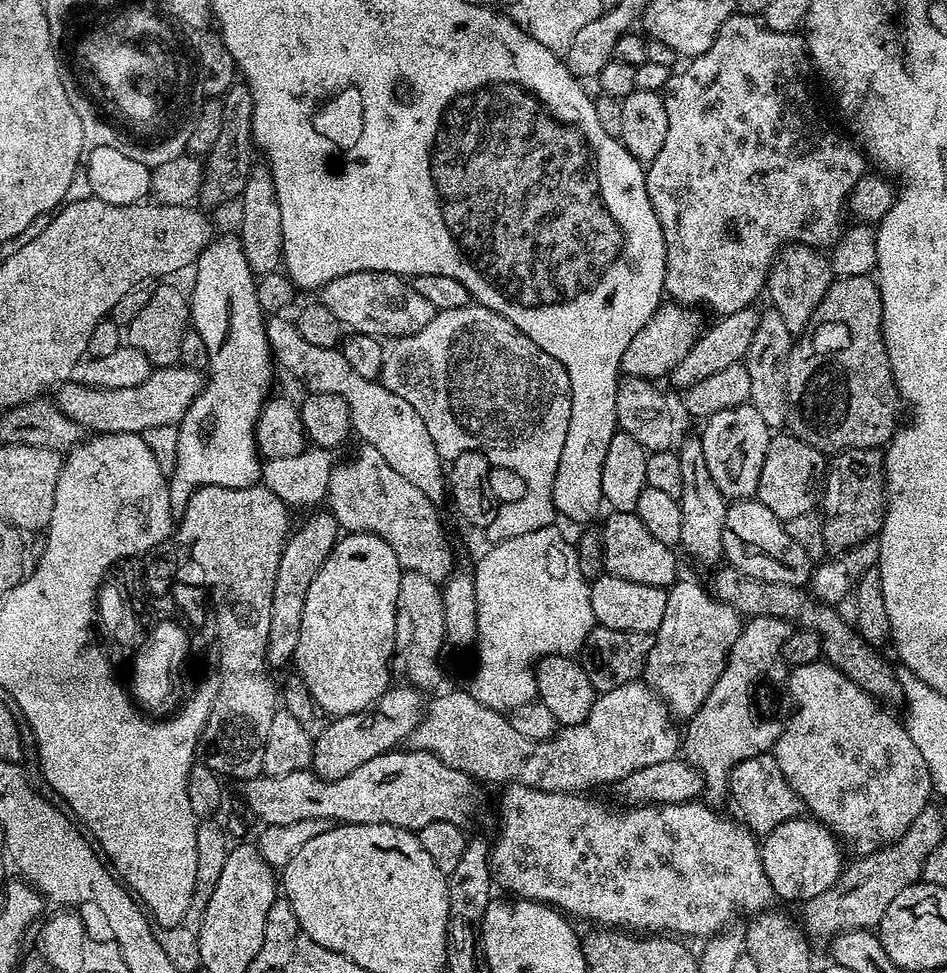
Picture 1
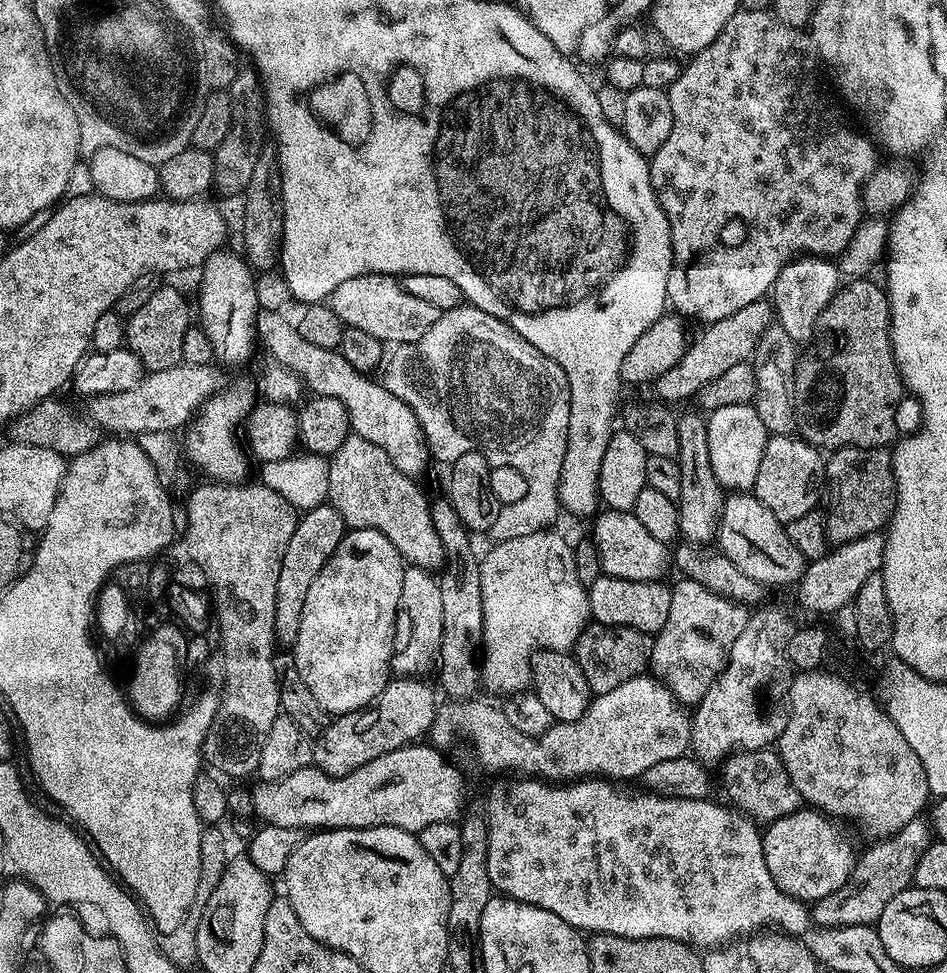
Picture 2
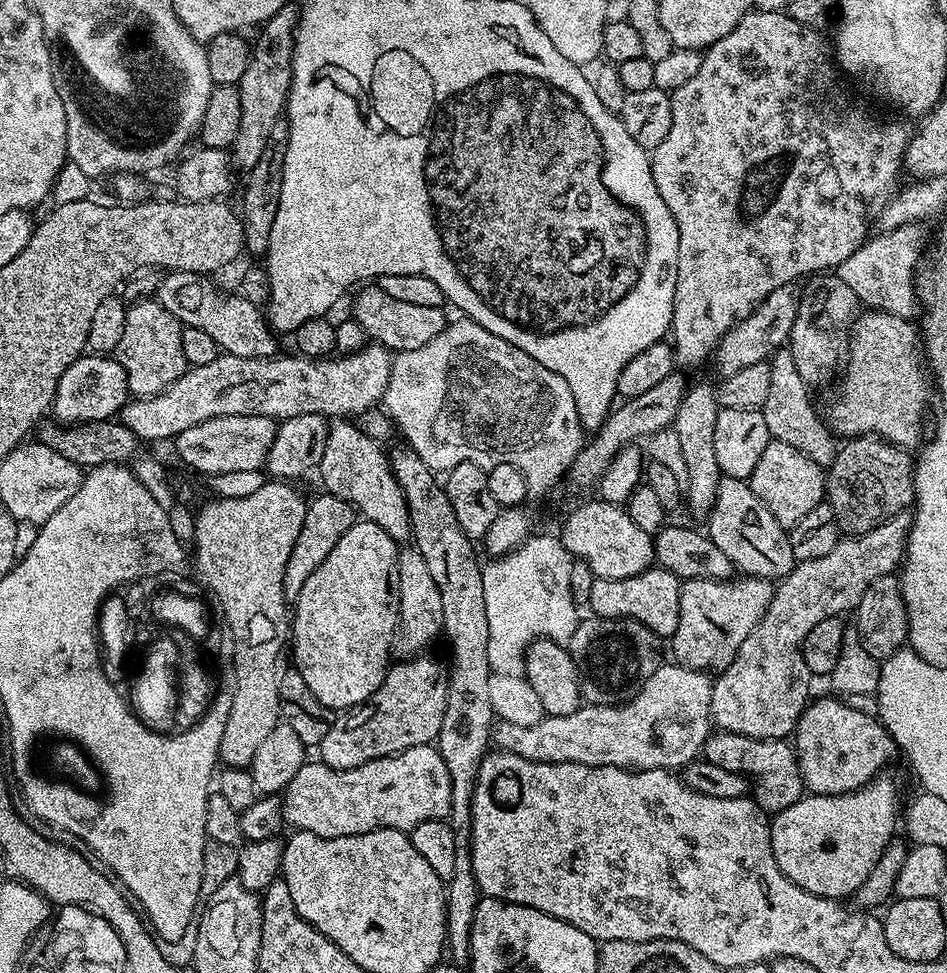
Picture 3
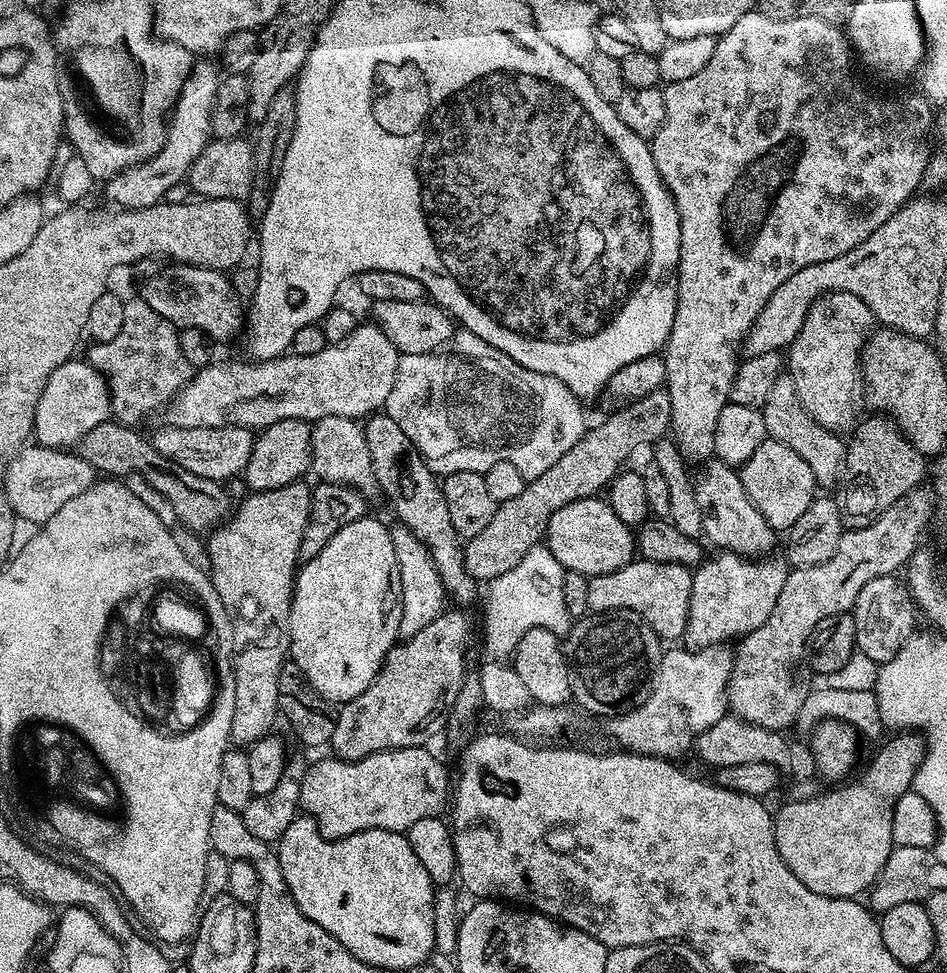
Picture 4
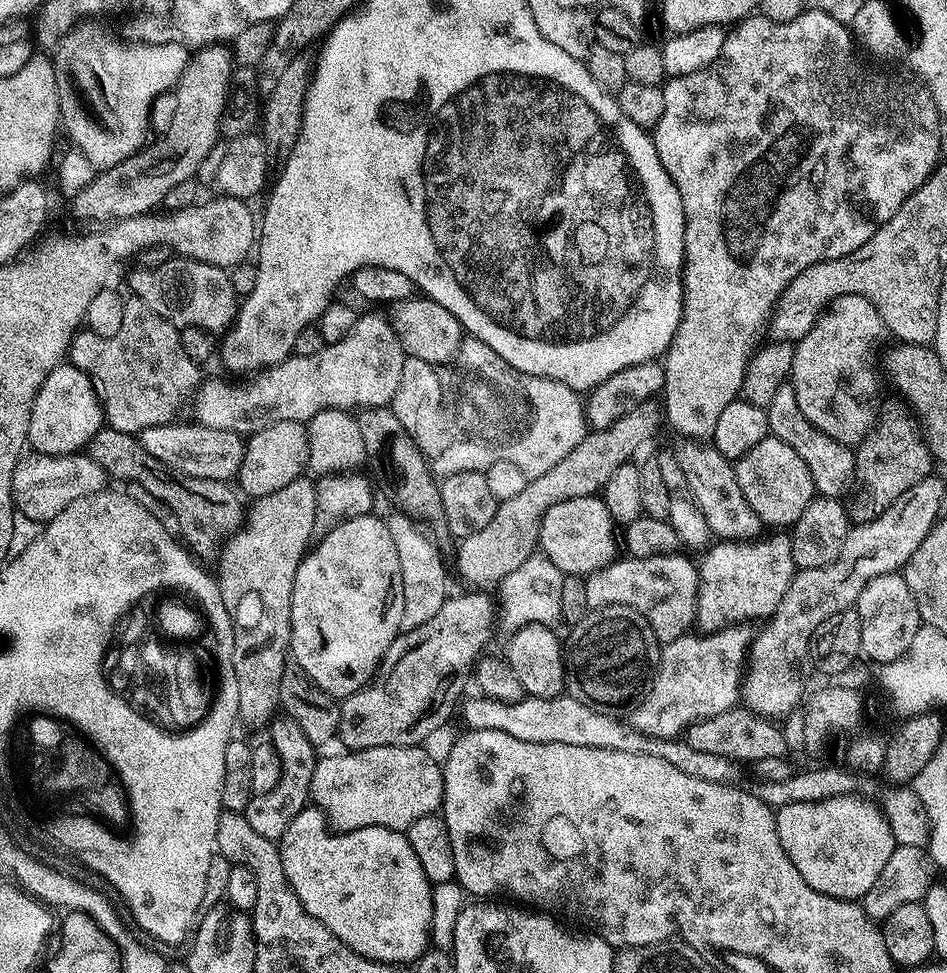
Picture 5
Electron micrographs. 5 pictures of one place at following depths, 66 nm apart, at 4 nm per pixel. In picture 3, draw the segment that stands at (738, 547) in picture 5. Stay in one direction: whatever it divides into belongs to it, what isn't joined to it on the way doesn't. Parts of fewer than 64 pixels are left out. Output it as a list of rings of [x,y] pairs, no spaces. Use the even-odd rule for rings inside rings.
[[[744,576],[735,582],[726,580],[686,580],[680,586],[678,630],[670,638],[675,663],[697,670],[723,670],[730,666],[746,634],[758,626],[770,606],[774,591],[771,580]]]

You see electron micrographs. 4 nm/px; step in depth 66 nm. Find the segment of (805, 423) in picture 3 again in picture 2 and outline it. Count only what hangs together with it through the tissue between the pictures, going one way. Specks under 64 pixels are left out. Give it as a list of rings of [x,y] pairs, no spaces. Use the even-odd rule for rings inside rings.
[[[773,323],[762,336],[756,347],[754,367],[756,369],[756,398],[754,406],[762,426],[773,436],[791,436],[797,431],[796,414],[796,365],[798,363],[798,346],[780,323]]]

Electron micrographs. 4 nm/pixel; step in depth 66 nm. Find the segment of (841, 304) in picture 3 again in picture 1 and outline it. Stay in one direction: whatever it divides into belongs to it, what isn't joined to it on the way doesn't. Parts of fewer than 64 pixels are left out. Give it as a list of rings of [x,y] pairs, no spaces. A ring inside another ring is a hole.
[[[806,244],[787,245],[777,256],[775,264],[768,272],[766,296],[772,299],[771,307],[782,314],[782,322],[786,322],[786,330],[800,334],[812,322],[812,315],[828,293],[834,277],[832,265],[827,255]]]

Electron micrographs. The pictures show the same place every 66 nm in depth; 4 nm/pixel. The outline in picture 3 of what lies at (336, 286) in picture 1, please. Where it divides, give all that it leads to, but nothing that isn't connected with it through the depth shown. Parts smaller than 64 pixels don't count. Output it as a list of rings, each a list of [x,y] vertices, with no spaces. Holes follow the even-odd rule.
[[[364,286],[357,292],[360,293],[352,304],[351,315],[360,323],[362,330],[366,330],[369,338],[375,343],[383,344],[393,353],[418,350],[418,346],[426,346],[430,338],[438,338],[438,334],[446,323],[444,308],[414,306],[411,302],[390,298],[390,294],[386,294],[386,290],[378,286]]]

